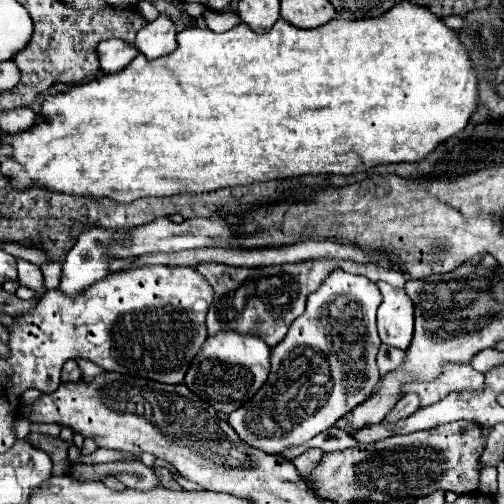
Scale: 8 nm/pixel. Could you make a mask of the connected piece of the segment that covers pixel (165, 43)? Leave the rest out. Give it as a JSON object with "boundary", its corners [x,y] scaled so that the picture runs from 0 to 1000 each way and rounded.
{"boundary":[[[319,28],[312,40],[292,44],[268,71],[268,95],[292,111],[292,119],[308,119],[327,111],[351,95],[351,52],[347,44]]]}

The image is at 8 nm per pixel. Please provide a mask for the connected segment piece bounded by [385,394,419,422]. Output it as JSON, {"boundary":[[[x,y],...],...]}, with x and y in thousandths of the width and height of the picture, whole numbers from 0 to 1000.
{"boundary":[[[804,782],[792,798],[788,798],[788,806],[776,813],[776,821],[768,821],[768,837],[788,837],[788,833],[796,833],[796,829],[808,829],[808,825],[815,825],[819,817],[827,817],[827,810],[831,810],[831,786],[827,782]]]}

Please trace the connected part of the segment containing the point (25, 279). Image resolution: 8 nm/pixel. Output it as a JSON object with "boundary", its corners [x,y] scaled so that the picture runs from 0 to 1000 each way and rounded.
{"boundary":[[[34,516],[34,532],[38,532],[38,563],[69,575],[73,587],[85,587],[89,567],[85,567],[85,544],[81,544],[77,528],[69,528],[54,516]]]}

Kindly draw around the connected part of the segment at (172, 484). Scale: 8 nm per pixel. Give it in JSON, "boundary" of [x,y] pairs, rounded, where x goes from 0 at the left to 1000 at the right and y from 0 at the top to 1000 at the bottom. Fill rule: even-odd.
{"boundary":[[[308,929],[308,940],[312,940],[312,948],[315,948],[315,956],[327,964],[327,968],[339,968],[339,972],[347,972],[355,960],[343,952],[343,940],[331,933],[331,929]]]}

